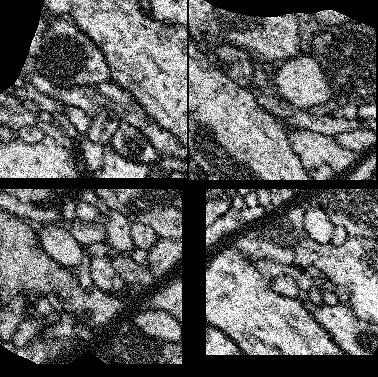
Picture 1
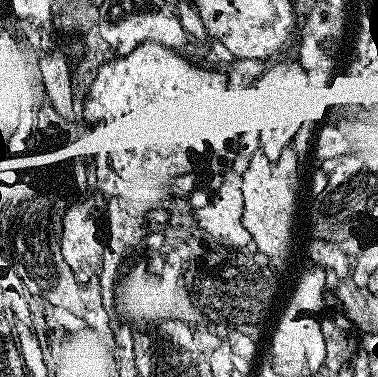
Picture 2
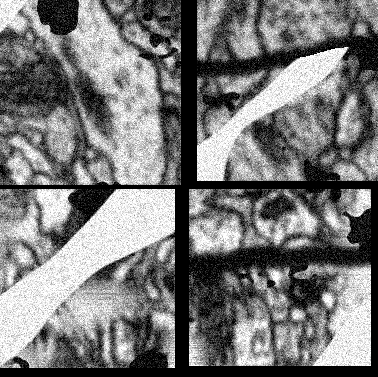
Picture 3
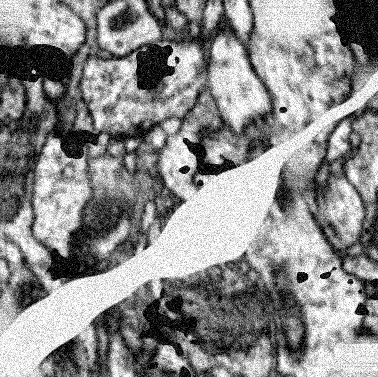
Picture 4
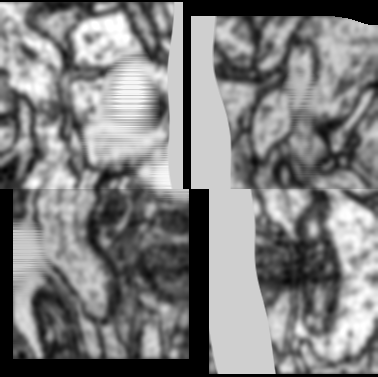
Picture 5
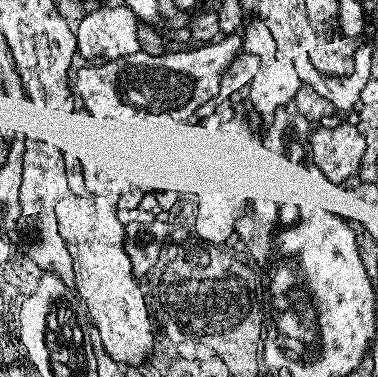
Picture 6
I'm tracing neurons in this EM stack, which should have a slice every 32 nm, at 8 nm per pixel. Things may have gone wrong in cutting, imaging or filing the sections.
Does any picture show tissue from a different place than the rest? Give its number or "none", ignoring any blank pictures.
1

